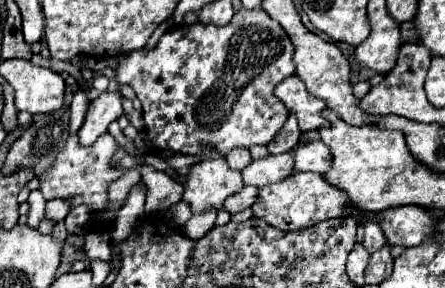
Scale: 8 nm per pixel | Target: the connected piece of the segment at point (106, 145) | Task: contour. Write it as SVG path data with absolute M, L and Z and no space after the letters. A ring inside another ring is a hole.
M104 133L94 145L82 147L78 143L78 135L70 135L66 147L58 153L52 169L40 177L40 191L46 201L50 199L68 199L72 201L72 207L76 205L90 205L96 217L108 217L106 203L108 203L108 193L106 187L110 181L120 177L124 171L114 169L110 165L110 159L116 151L116 141L110 133Z

